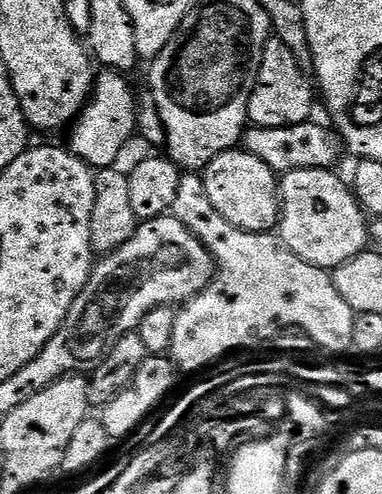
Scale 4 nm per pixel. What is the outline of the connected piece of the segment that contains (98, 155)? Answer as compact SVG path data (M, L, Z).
M103 72L101 78L97 78L93 88L92 98L88 106L77 116L71 126L69 150L72 154L87 163L89 167L104 170L113 167L124 143L128 142L137 132L136 113L138 105L136 97L133 97L131 89L121 74L115 72Z

